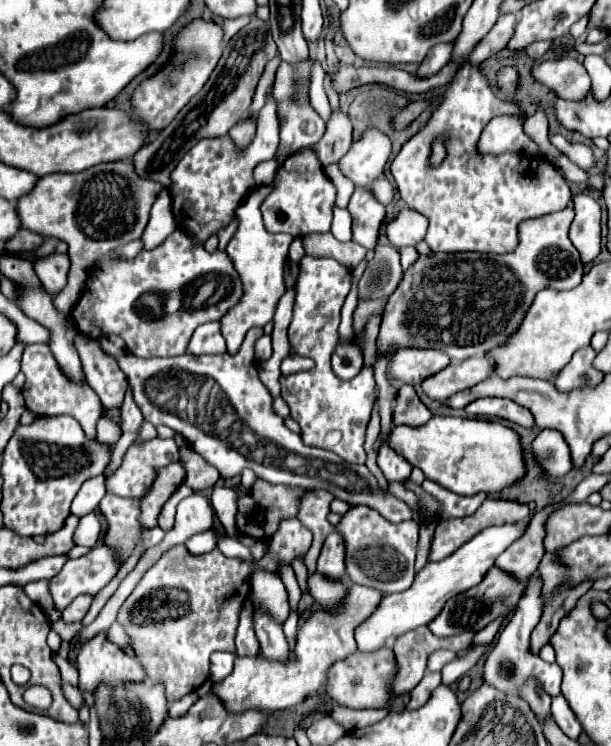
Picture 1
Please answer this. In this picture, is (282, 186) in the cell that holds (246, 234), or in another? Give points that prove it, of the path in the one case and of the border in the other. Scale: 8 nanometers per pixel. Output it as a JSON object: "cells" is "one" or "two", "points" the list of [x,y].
{"cells":"two","points":[[272,184],[270,193],[266,194],[265,200],[260,206],[265,229],[269,233],[286,233],[294,238]]}

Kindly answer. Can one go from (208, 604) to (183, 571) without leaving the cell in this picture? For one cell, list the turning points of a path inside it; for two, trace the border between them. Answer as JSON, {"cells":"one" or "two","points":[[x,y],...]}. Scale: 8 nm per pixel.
{"cells":"one","points":[[208,602]]}

